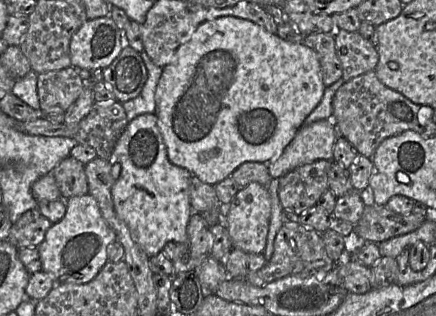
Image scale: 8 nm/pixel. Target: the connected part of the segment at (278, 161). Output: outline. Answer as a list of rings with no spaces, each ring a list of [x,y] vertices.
[[[331,119],[303,125],[282,154],[267,163],[271,178],[279,179],[297,167],[318,160],[332,161],[333,147],[338,137]]]

